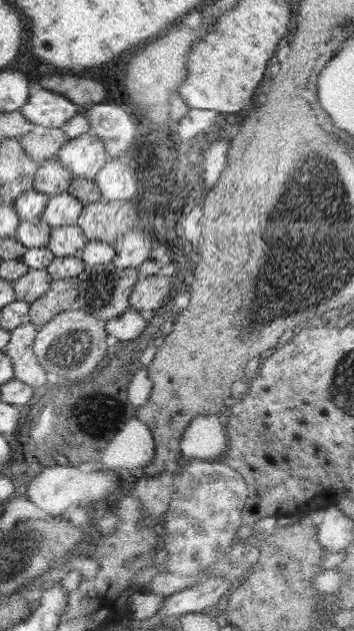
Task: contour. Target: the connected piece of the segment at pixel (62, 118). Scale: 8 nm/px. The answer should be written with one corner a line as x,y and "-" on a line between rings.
47,89
31,91
27,103
20,112
35,125
60,128
66,121
77,115
78,104
67,100
59,93
51,93

